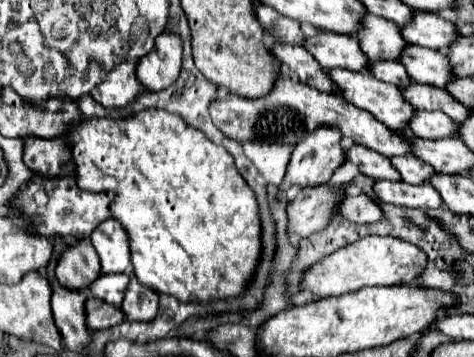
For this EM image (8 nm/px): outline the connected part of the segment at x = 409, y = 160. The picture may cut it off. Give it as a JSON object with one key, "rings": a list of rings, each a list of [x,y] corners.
{"rings":[[[414,155],[392,157],[392,165],[400,171],[402,181],[412,183],[412,185],[428,183],[428,177],[432,177],[432,173],[436,171],[436,169],[432,169],[432,165],[424,165],[424,161],[420,161]]]}

